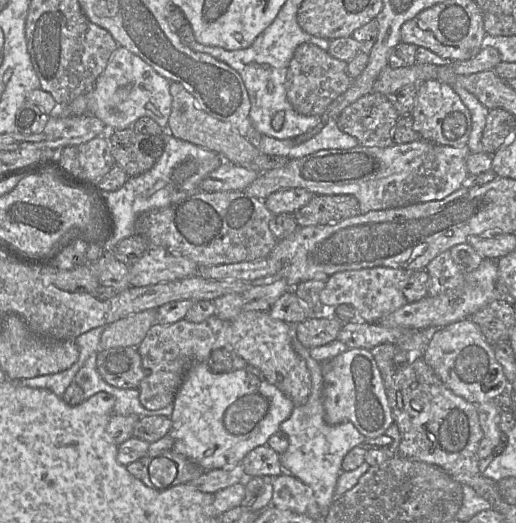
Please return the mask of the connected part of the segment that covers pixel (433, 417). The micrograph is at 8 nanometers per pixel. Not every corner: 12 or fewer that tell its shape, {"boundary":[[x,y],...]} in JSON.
{"boundary":[[370,351],[401,440],[396,455],[437,466],[491,505],[478,469],[477,405],[422,356]]}

